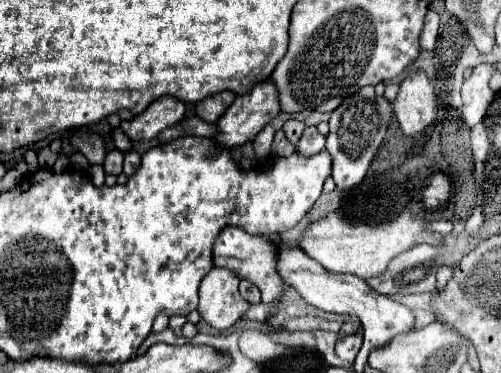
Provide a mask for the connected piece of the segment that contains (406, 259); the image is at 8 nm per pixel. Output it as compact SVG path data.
M466 233L460 235L460 239L456 241L452 235L446 235L446 241L442 247L434 247L434 245L416 245L400 255L396 255L386 271L374 279L366 279L366 283L370 287L374 287L374 291L382 293L382 295L396 295L396 293L422 293L422 291L430 291L436 285L436 269L442 265L452 265L456 261L460 261L466 251L468 251L468 243L474 245L474 239L468 239Z

